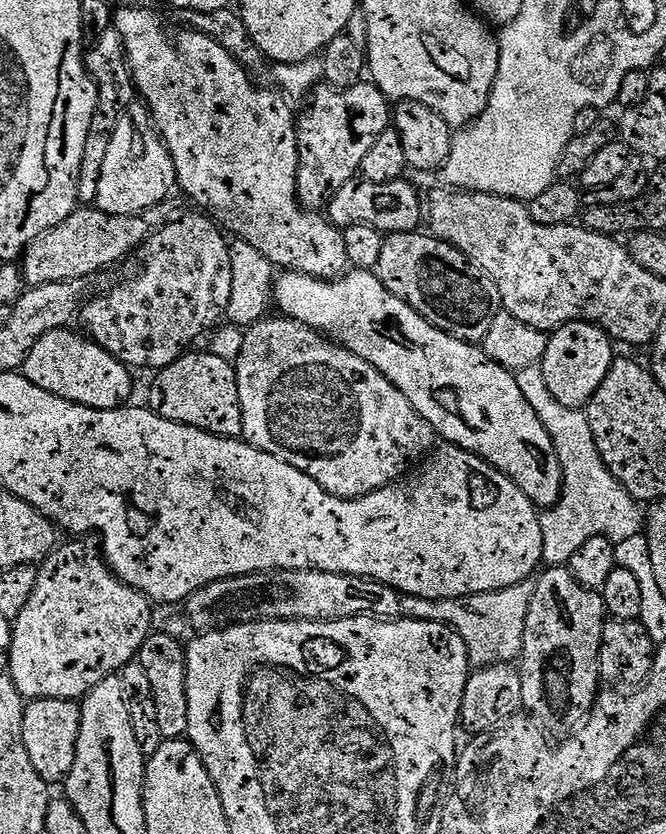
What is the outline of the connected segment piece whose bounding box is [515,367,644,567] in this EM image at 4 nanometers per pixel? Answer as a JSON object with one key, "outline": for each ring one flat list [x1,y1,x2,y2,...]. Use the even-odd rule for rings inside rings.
{"outline":[[539,367,524,368,515,373,515,377,522,398,552,439,552,449,556,452,562,475,559,500,552,509,543,511,539,517,543,563,549,567,567,565,579,547,590,538,604,537,616,545,640,534,644,528,641,505,609,474,600,451,596,449,587,411,558,404,550,394]]}

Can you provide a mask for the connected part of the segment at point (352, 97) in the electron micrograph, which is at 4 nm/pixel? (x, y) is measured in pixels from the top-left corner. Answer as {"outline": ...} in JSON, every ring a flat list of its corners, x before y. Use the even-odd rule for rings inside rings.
{"outline":[[359,82,349,88,320,86,312,93,312,101,298,112,296,120,296,149,300,155,296,166,296,199,309,210,320,210,346,182,357,179,363,158,379,136,390,128,390,101,371,82]]}

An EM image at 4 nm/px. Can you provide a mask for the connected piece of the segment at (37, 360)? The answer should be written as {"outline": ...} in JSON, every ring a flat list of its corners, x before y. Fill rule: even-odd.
{"outline":[[59,328,42,338,30,350,22,374,34,386,66,398,71,404,81,404,87,408,110,410,127,405,132,396,132,376,128,365,114,358,102,346,85,338,79,331]]}

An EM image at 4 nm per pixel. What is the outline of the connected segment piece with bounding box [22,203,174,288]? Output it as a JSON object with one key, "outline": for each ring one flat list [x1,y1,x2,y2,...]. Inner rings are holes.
{"outline":[[167,203,156,204,153,208,148,208,144,212,137,212,135,216,111,216,110,214,101,212,95,206,77,207,75,212,68,215,66,222,62,222,50,230,46,230,46,234,34,238,34,242,30,242,27,248,24,249,22,257,23,283,37,288,43,284,57,284,58,282,66,282,67,280,87,281,89,279,88,276,102,271,103,268,110,267,111,264,118,263,123,256,130,256,132,253,135,253,136,249,153,232,158,231,160,228,165,228,167,224,172,223,174,213,168,207]]}

